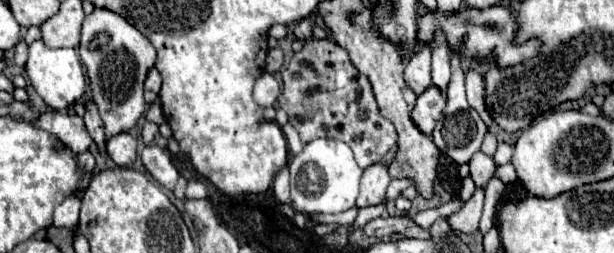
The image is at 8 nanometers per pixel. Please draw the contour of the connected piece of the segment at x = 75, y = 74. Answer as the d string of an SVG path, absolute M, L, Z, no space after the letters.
M42 39L30 45L28 61L26 61L26 75L30 77L38 95L52 107L52 109L66 109L72 107L82 95L86 87L84 69L80 57L74 49L50 49L44 45Z

